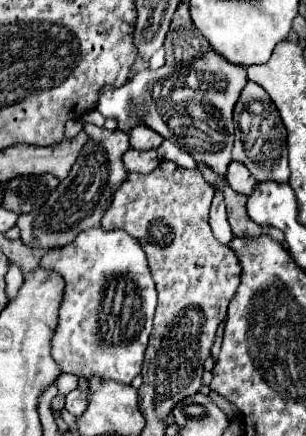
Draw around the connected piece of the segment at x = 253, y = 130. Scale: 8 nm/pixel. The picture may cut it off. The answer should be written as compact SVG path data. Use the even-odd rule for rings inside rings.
M248 81L234 105L236 137L232 159L244 163L256 181L278 181L286 183L290 177L288 169L288 147L286 147L286 127L272 103L270 95L254 81Z

